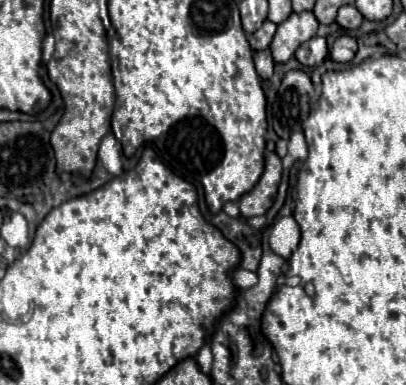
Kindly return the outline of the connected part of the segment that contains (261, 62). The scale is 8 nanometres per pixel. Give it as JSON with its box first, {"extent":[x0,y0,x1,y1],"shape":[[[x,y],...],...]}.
{"extent":[253,50,275,80],"shape":[[[269,50],[255,52],[253,60],[255,60],[255,70],[261,76],[261,80],[269,80],[273,76],[273,66],[275,66],[275,62],[271,58],[271,52]]]}

